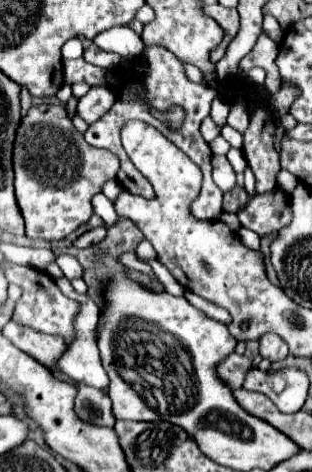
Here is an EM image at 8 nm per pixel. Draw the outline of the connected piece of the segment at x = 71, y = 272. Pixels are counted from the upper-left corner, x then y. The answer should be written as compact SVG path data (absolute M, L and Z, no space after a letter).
M60 253L60 255L56 255L56 263L58 263L58 267L62 269L62 273L64 273L68 279L82 277L82 265L78 263L76 257L66 255L66 253Z

